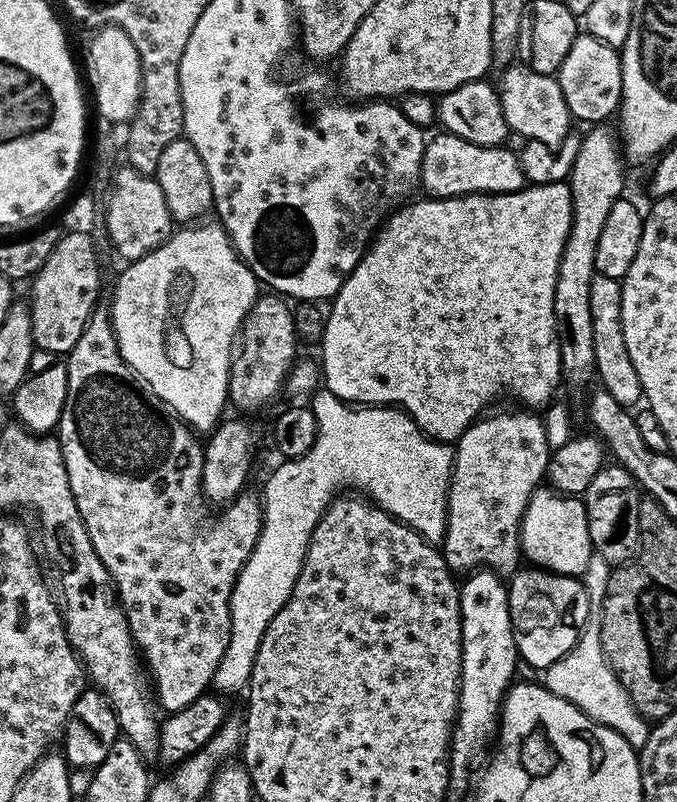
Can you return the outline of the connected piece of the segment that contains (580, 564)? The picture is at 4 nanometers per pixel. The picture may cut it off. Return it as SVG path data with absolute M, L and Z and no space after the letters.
M546 486L538 488L521 521L521 551L533 565L558 575L572 576L577 573L576 568L584 570L594 555L584 502L579 497Z

